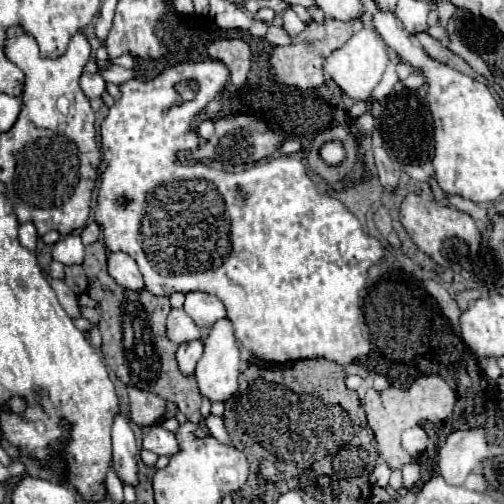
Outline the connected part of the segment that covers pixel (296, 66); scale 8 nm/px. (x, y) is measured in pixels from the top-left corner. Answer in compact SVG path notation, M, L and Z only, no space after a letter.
M326 19L324 25L312 21L306 25L306 29L294 37L294 43L290 47L274 47L272 55L270 55L270 65L276 73L276 81L284 83L284 85L298 85L302 89L308 87L320 87L324 83L324 75L322 75L322 63L324 57L328 57L332 51L340 49L350 35L354 33L352 23L342 23L336 19Z

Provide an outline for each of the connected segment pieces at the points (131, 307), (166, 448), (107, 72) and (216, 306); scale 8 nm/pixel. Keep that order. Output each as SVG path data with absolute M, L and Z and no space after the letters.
M96 241L86 245L86 257L82 263L86 277L90 281L88 295L100 301L100 323L98 329L102 333L102 353L106 363L114 369L116 377L124 385L138 387L142 391L150 391L166 401L178 405L182 413L188 415L188 421L200 421L200 391L194 377L184 377L176 365L176 345L166 337L166 315L170 311L168 297L156 297L148 291L126 291L120 287L106 271L106 247Z
M154 425L154 427L150 427L150 429L146 431L144 445L154 445L154 453L156 453L156 455L172 457L174 453L178 453L176 433L170 433L170 431L162 429L160 425Z
M112 65L112 67L102 69L102 71L98 71L98 73L102 75L102 79L104 79L106 83L114 83L114 85L122 85L122 83L126 83L126 81L130 81L130 79L134 77L134 73L132 73L130 69L124 69L124 67L120 67L120 65Z
M200 291L186 295L184 311L194 319L198 327L212 327L218 319L226 317L224 303L218 297Z

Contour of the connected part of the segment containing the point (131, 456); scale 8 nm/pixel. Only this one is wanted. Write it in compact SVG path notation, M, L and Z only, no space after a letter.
M116 415L112 425L112 449L114 449L114 471L124 485L138 485L138 447L128 421Z

